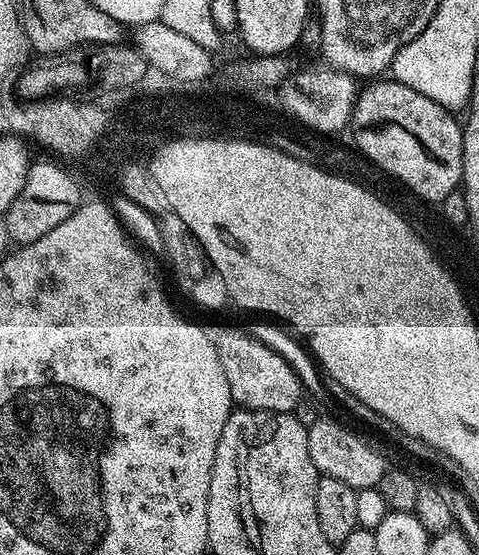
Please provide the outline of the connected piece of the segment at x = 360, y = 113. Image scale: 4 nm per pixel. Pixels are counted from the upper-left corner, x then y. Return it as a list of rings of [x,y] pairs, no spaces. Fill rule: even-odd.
[[[387,77],[384,83],[371,81],[367,88],[360,90],[355,97],[355,104],[351,110],[350,122],[356,124],[364,132],[360,136],[367,155],[374,156],[383,168],[388,168],[393,175],[400,176],[407,185],[415,188],[416,192],[430,196],[437,203],[449,197],[463,181],[463,129],[452,112],[447,111],[435,101],[429,101],[425,93],[417,93],[417,89],[409,89],[409,85],[395,82]],[[383,123],[383,132],[379,137],[371,137],[367,133],[375,126]]]

